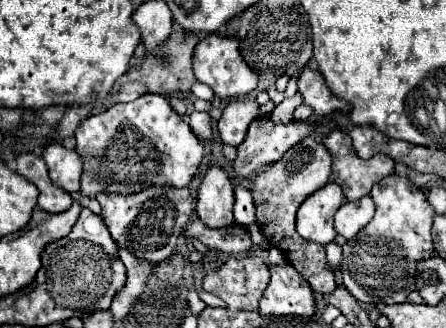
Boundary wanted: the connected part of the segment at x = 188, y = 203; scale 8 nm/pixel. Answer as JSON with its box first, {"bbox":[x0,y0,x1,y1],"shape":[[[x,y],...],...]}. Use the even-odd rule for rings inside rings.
{"bbox":[97,185,195,263],"shape":[[[151,185],[139,193],[129,193],[129,195],[99,193],[97,201],[101,203],[103,221],[115,243],[149,263],[159,263],[175,251],[177,237],[181,235],[183,225],[189,221],[195,209],[193,195],[187,187],[175,189],[167,185]]]}

